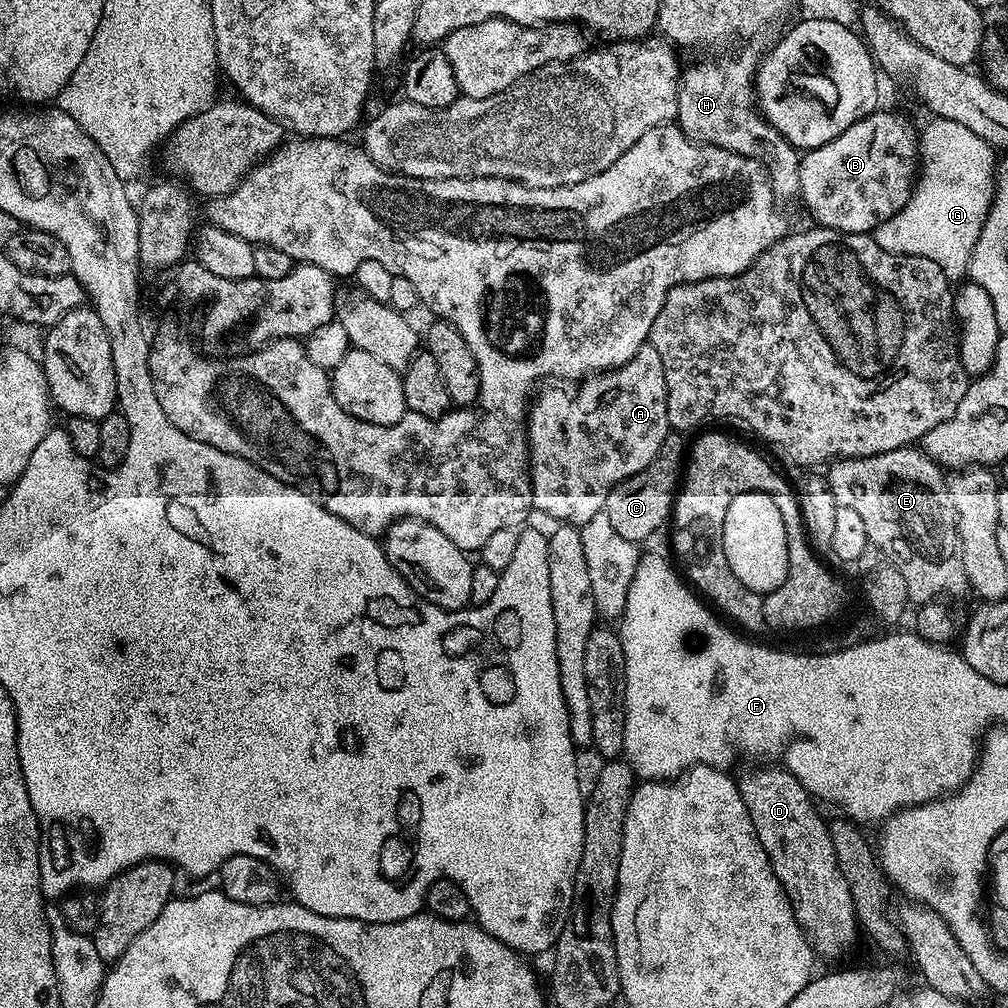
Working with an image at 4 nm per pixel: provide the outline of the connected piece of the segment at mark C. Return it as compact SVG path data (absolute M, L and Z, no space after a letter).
M669 431L668 437L658 446L658 454L638 474L626 478L610 494L604 503L604 513L606 518L610 518L610 526L614 526L617 534L622 534L622 538L645 542L664 523L669 523L673 515L678 489L682 483L682 473L686 468L686 444L685 437L679 432Z

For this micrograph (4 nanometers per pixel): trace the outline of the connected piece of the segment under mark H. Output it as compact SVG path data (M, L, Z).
M740 52L737 56L712 56L680 73L676 97L678 127L698 144L709 144L734 154L758 160L768 172L772 194L777 201L796 200L800 194L801 153L764 115L756 103L754 77L758 56Z

